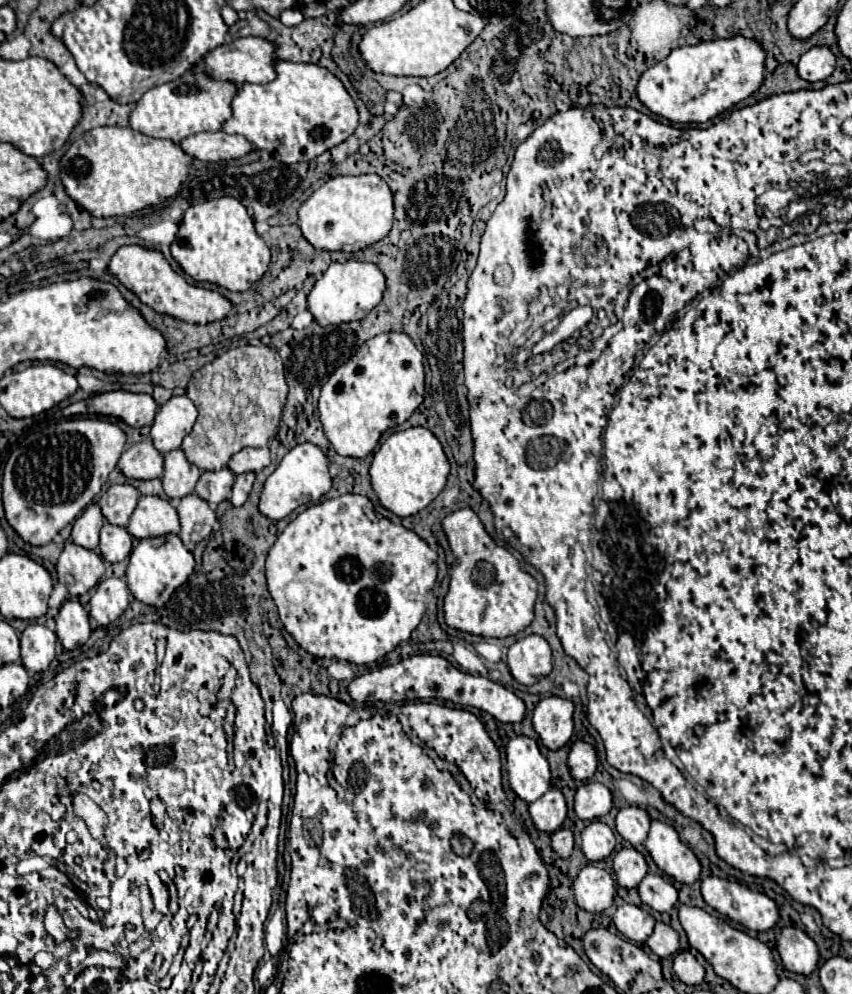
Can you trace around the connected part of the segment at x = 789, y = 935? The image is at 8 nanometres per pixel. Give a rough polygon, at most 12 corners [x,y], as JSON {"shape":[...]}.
{"shape":[[785,927],[777,951],[791,973],[817,969],[819,949],[801,929]]}

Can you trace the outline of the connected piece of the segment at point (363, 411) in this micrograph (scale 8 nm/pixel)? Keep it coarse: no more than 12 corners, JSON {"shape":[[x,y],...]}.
{"shape":[[405,333],[365,341],[321,389],[333,449],[367,457],[423,403]]}

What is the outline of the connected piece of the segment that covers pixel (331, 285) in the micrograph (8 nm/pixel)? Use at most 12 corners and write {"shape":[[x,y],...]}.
{"shape":[[331,263],[307,295],[321,327],[363,319],[379,305],[377,265]]}

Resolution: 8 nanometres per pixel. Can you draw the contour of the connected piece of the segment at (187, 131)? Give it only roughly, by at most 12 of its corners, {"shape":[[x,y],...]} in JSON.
{"shape":[[185,73],[129,117],[157,139],[219,131],[239,85]]}

